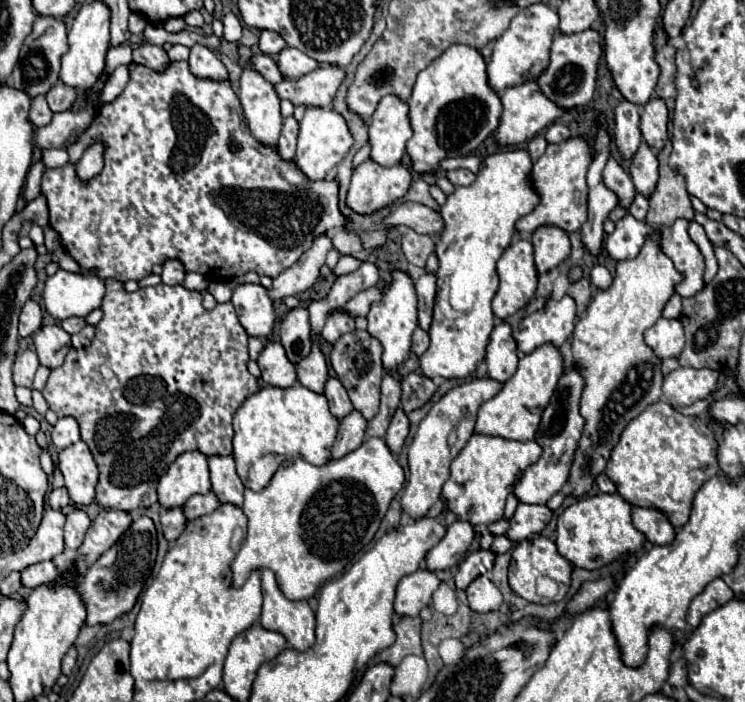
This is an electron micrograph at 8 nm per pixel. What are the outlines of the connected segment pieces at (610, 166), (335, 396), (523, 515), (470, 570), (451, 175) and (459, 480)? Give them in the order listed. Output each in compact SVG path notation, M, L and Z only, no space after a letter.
M609 160L605 170L603 170L603 182L605 186L617 194L619 198L619 206L621 208L629 208L633 204L633 198L635 198L635 188L631 184L631 178L629 174L617 164L617 160Z
M333 376L333 378L327 380L327 384L325 384L325 396L329 400L329 410L331 410L331 414L337 420L341 420L343 416L347 416L347 412L353 410L353 404L349 400L349 394L347 394L347 390L341 384L339 378Z
M519 504L515 510L515 516L509 522L509 530L505 532L505 536L511 542L521 542L521 540L533 538L547 526L551 516L553 516L553 512L547 506Z
M475 550L475 552L471 552L459 564L459 570L455 574L455 588L457 590L465 590L481 574L483 568L485 570L493 568L493 560L495 560L495 554L491 554L489 550Z
M451 170L445 176L453 186L469 186L475 180L475 174L469 170Z
M473 434L467 446L459 452L459 456L451 462L451 476L443 486L443 498L447 500L447 508L457 514L459 520L467 520L471 524L493 524L503 518L505 500L511 494L513 484L519 476L541 456L541 446L535 440L519 442L507 440L499 436Z

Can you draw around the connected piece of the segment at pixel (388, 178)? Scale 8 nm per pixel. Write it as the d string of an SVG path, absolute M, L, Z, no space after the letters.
M367 158L353 172L347 204L361 214L375 212L403 198L411 184L411 170L399 162L395 166L381 166Z

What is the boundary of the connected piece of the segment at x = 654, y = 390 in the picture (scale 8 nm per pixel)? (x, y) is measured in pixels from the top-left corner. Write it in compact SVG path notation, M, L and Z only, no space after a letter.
M653 234L633 260L617 264L613 284L591 300L585 316L577 322L571 350L573 366L585 382L579 402L585 426L567 478L571 496L579 498L591 492L595 478L605 472L623 428L647 406L659 402L663 384L661 360L655 360L651 348L643 344L643 332L659 320L663 304L671 298L673 286L679 280L681 276L675 272L671 260L659 252L659 236Z

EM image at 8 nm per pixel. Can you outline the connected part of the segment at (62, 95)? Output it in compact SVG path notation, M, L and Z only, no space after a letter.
M57 80L57 84L47 92L47 102L53 112L63 112L63 110L71 108L75 98L77 98L77 90L63 84L61 80Z

